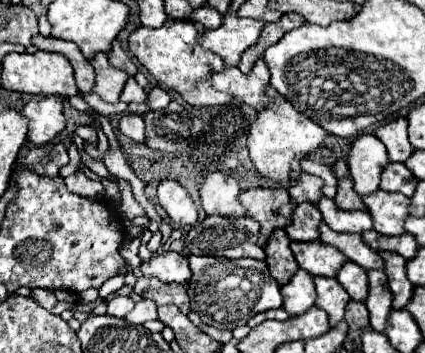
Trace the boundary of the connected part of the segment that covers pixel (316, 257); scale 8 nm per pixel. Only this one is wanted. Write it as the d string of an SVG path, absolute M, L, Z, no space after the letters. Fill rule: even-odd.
M320 239L314 243L298 243L292 241L290 249L302 269L306 269L310 275L324 275L324 277L336 277L338 269L344 265L346 257L330 245L324 245Z

